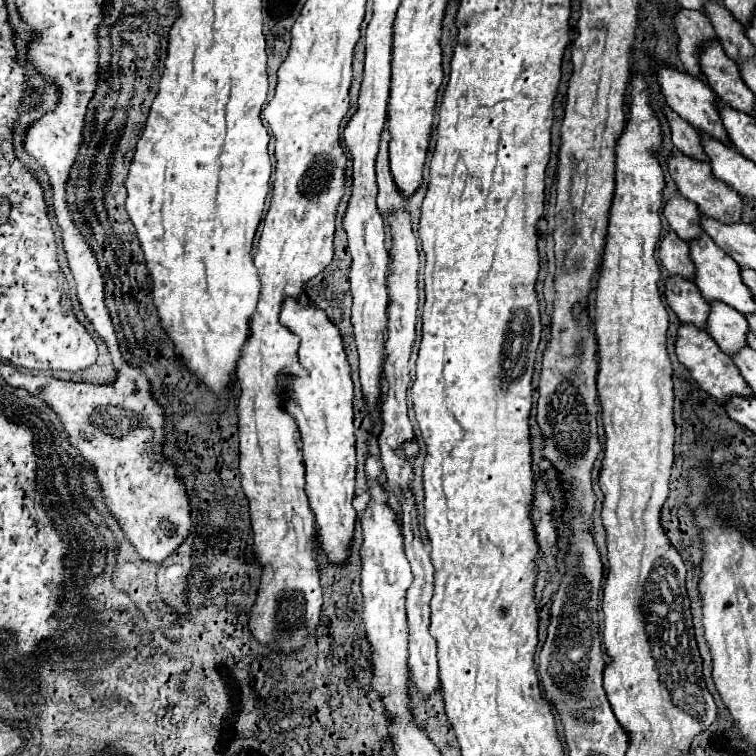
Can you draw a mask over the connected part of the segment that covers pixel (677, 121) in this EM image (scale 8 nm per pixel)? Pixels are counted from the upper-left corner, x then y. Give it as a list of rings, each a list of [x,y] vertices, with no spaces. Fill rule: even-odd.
[[[663,108],[663,114],[669,122],[671,140],[673,140],[675,148],[691,158],[707,162],[707,154],[703,152],[703,146],[699,142],[699,132],[689,122],[685,122],[679,114],[675,114],[671,108]]]

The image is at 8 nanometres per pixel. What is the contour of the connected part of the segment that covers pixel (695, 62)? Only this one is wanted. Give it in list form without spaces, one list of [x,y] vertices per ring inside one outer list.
[[[681,8],[675,12],[673,28],[677,34],[677,56],[683,62],[683,68],[693,76],[703,78],[699,70],[699,46],[705,40],[715,38],[709,18],[703,12]]]

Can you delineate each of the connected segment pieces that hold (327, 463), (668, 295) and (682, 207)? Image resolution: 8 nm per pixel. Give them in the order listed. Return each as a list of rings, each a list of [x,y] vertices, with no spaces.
[[[287,302],[281,310],[281,322],[293,330],[301,338],[299,360],[303,368],[309,372],[309,378],[295,378],[295,382],[287,382],[287,410],[295,416],[299,424],[299,432],[303,438],[303,462],[305,462],[305,492],[309,496],[311,510],[315,514],[319,528],[319,540],[323,550],[329,554],[329,560],[341,564],[347,560],[353,526],[355,526],[355,510],[351,506],[353,500],[353,486],[355,486],[355,428],[353,428],[353,380],[351,380],[351,366],[347,362],[347,354],[343,350],[341,332],[327,322],[327,316],[321,314],[311,304],[301,302]]]
[[[669,276],[665,282],[665,300],[681,322],[689,322],[705,330],[709,304],[707,300],[703,300],[691,280],[681,276]]]
[[[675,194],[667,204],[663,206],[663,214],[671,226],[671,230],[683,238],[685,242],[691,238],[697,238],[703,230],[699,226],[699,210],[693,202],[683,198],[681,194]]]

